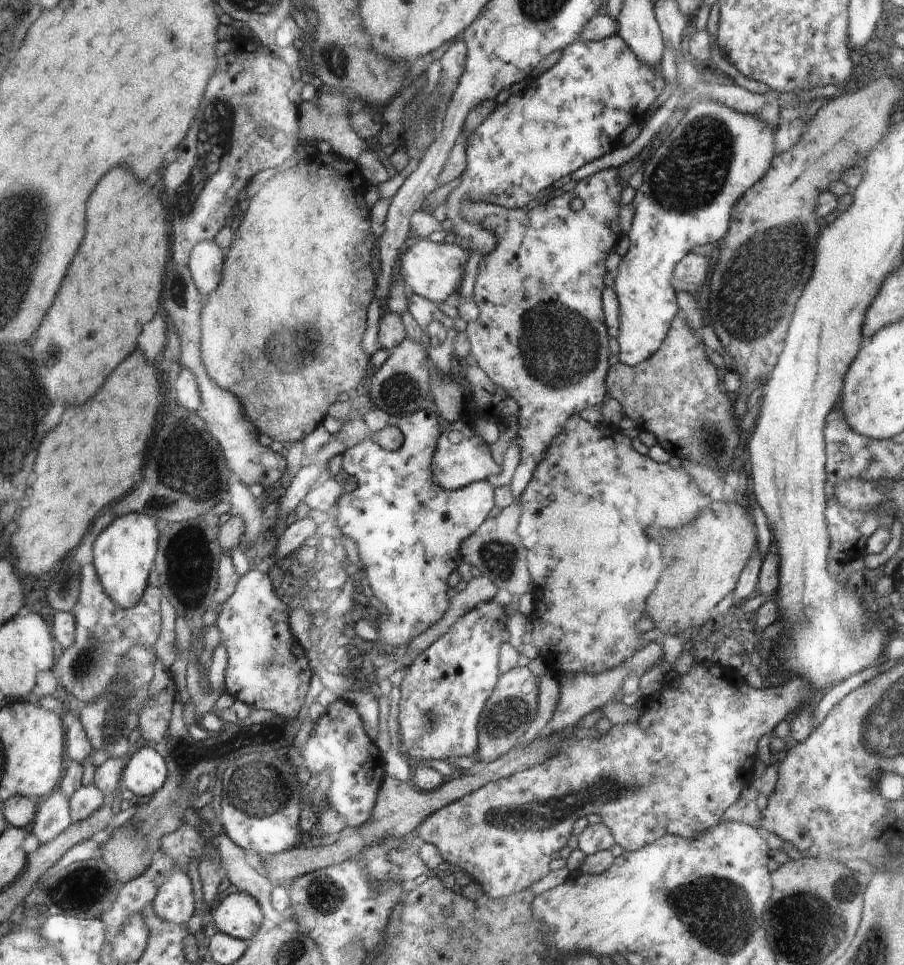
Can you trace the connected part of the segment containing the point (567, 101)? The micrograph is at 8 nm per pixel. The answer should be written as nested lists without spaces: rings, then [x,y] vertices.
[[[617,34],[610,36],[605,40],[594,42],[579,40],[566,46],[562,56],[560,56],[560,60],[558,60],[552,68],[549,68],[546,72],[537,77],[530,77],[527,80],[527,86],[523,90],[523,96],[511,95],[503,104],[496,104],[496,107],[492,110],[492,114],[490,114],[490,116],[488,116],[488,118],[486,118],[486,120],[484,120],[484,122],[482,122],[472,134],[470,134],[467,144],[467,166],[462,174],[462,181],[459,186],[454,188],[454,190],[448,194],[446,201],[444,202],[446,206],[446,209],[444,209],[446,210],[446,218],[452,221],[453,230],[456,232],[455,234],[458,238],[470,237],[472,249],[478,250],[482,256],[492,252],[492,250],[496,248],[496,238],[494,238],[494,234],[492,234],[490,230],[482,229],[482,226],[478,226],[478,224],[474,224],[474,222],[470,223],[466,218],[462,218],[462,210],[460,210],[460,208],[462,208],[462,202],[464,202],[464,200],[482,200],[482,202],[504,206],[505,208],[522,209],[522,207],[526,206],[528,202],[541,197],[546,188],[552,185],[552,182],[560,180],[562,176],[572,174],[574,171],[578,170],[579,167],[584,166],[584,164],[588,164],[616,148],[616,146],[619,145],[622,133],[628,128],[628,126],[635,123],[640,124],[645,120],[648,106],[658,98],[658,94],[662,92],[662,88],[664,88],[664,78],[662,78],[660,66],[656,66],[656,70],[644,68],[642,64],[640,64],[640,60],[630,52],[630,48],[624,44],[622,38]]]

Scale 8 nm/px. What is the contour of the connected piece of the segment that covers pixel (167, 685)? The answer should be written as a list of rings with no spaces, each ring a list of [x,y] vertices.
[[[156,656],[154,662],[154,698],[150,698],[150,704],[142,709],[142,720],[138,727],[144,740],[156,744],[164,742],[167,735],[177,692],[169,670],[158,659]]]

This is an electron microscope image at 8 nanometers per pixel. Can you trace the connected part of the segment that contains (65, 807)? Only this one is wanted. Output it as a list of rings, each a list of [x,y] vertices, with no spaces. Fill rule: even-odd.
[[[58,790],[40,806],[30,825],[31,833],[41,844],[55,840],[72,823],[70,804]]]

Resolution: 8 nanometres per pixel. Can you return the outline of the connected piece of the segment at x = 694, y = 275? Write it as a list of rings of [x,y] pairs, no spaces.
[[[686,254],[674,268],[670,284],[677,293],[684,291],[694,296],[695,292],[700,292],[708,279],[708,272],[711,272],[710,265],[713,265],[713,261],[714,255]]]

